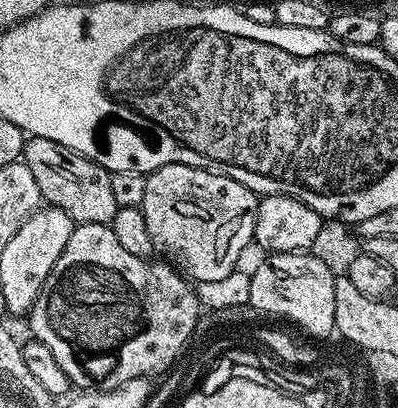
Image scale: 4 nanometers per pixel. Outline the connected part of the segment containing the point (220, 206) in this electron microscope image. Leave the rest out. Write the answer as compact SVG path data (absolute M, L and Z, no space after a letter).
M171 163L147 176L142 210L153 248L161 251L164 254L161 256L179 268L189 280L205 283L219 281L237 270L240 254L247 249L248 243L250 247L253 242L257 202L258 196L254 192L230 177L210 173L201 167Z

